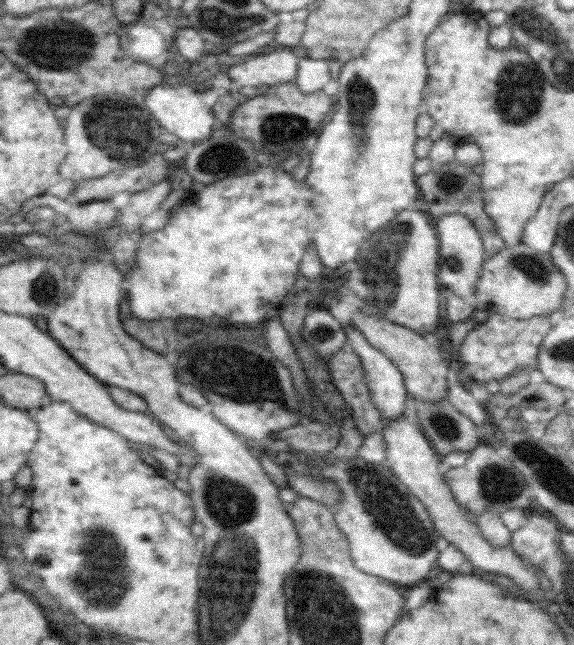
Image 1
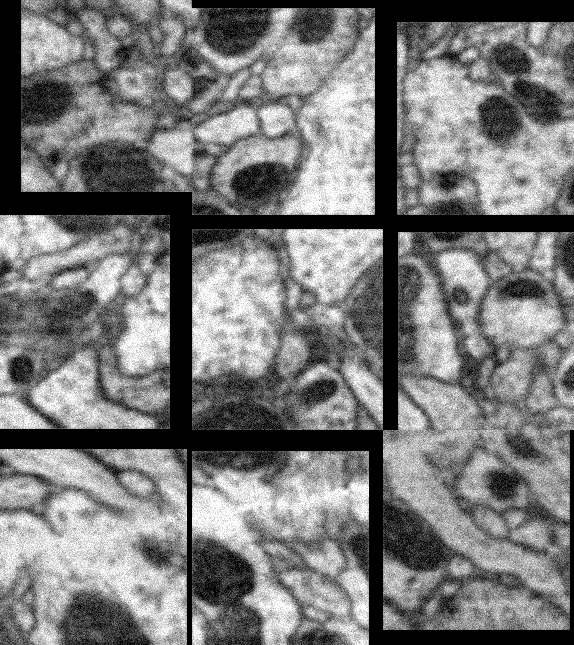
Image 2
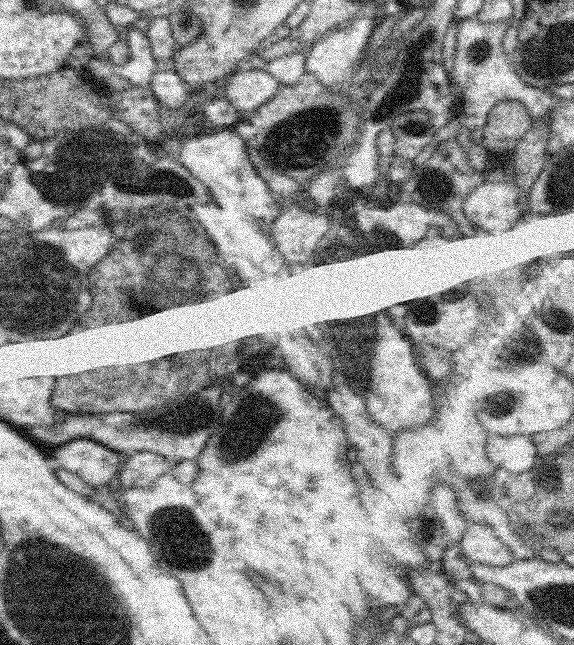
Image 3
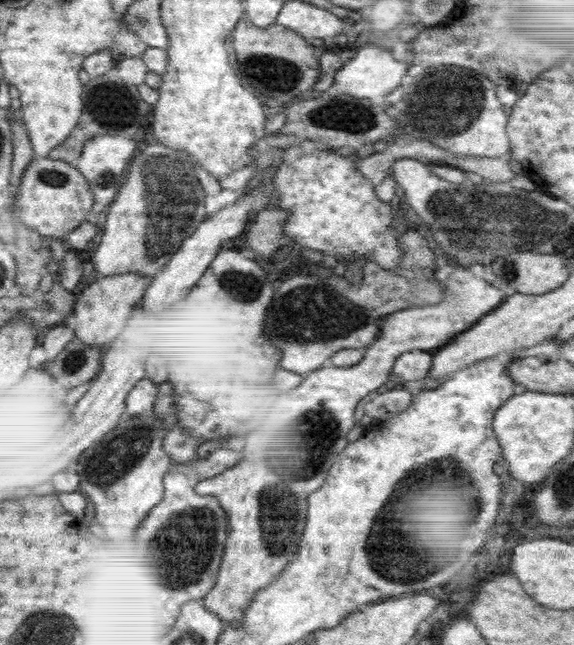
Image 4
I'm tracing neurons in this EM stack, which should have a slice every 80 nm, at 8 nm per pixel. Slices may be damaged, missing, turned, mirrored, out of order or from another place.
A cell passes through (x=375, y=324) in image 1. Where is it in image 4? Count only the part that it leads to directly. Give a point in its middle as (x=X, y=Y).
(x=103, y=310)

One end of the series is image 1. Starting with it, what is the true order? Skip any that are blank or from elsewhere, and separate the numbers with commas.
1, 2, 4, 3

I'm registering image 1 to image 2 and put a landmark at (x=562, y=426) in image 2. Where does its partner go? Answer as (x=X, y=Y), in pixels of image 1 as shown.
(x=534, y=398)

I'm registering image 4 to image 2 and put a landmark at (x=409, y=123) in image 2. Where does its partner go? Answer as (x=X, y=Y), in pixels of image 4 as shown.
(x=150, y=4)

